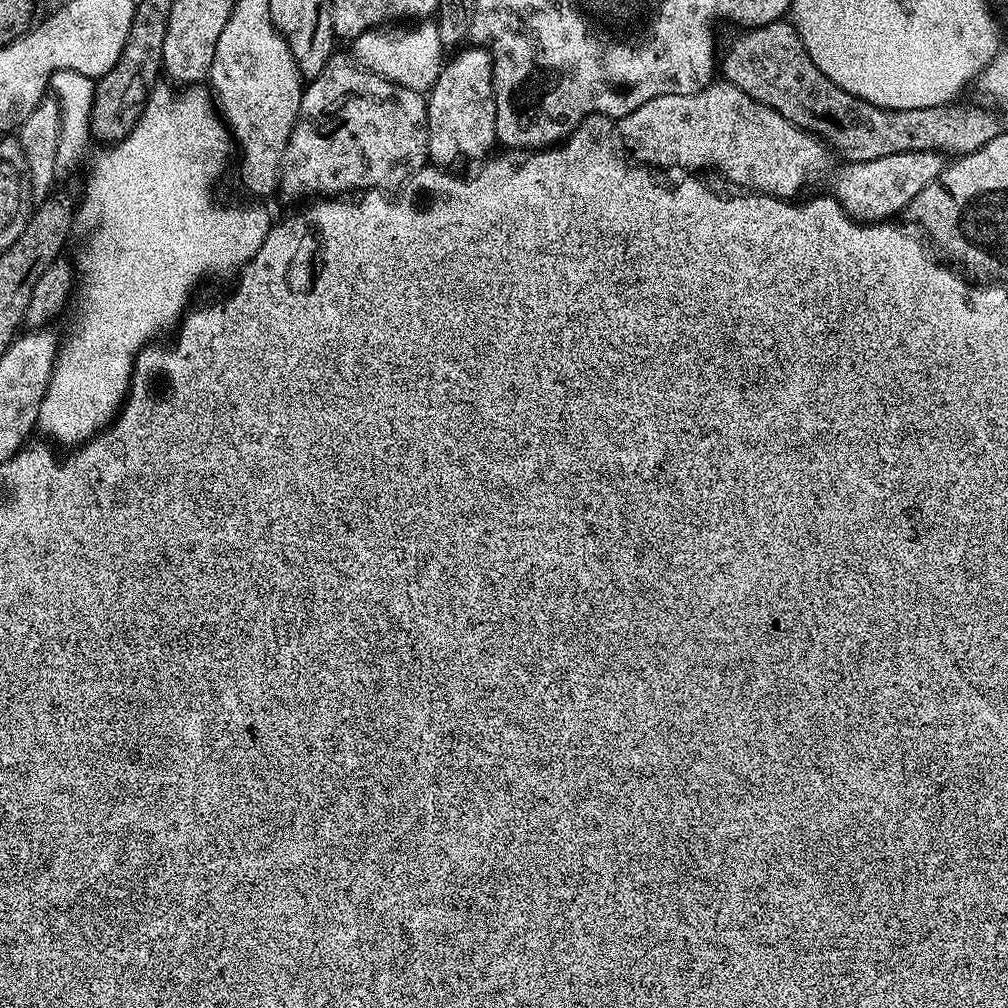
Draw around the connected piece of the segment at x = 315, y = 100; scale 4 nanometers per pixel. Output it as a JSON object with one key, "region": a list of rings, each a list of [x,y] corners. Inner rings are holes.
{"region":[[[340,54],[333,55],[332,59],[326,62],[326,66],[321,72],[307,81],[300,99],[300,113],[288,138],[288,144],[284,147],[284,159],[278,169],[278,188],[281,193],[284,191],[288,196],[316,196],[319,192],[332,194],[358,187],[364,188],[360,190],[380,190],[376,188],[382,187],[384,180],[400,180],[403,176],[412,178],[421,168],[425,167],[428,160],[427,99],[421,93],[410,90],[406,86],[395,84],[381,76],[375,76],[374,73],[357,66],[347,55],[344,56],[340,56]]]}

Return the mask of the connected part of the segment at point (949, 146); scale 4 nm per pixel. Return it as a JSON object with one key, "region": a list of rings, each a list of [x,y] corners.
{"region":[[[787,19],[775,20],[769,24],[762,24],[757,28],[748,26],[728,44],[728,49],[722,52],[723,79],[735,88],[742,89],[752,100],[772,108],[782,118],[786,118],[795,128],[805,128],[815,133],[821,140],[827,142],[837,153],[845,152],[849,161],[873,160],[882,158],[886,154],[906,154],[907,152],[939,152],[959,158],[986,146],[1002,131],[997,113],[991,107],[976,104],[960,104],[949,102],[938,106],[925,108],[883,108],[874,106],[838,86],[810,58],[802,38],[798,34],[796,25]]]}

